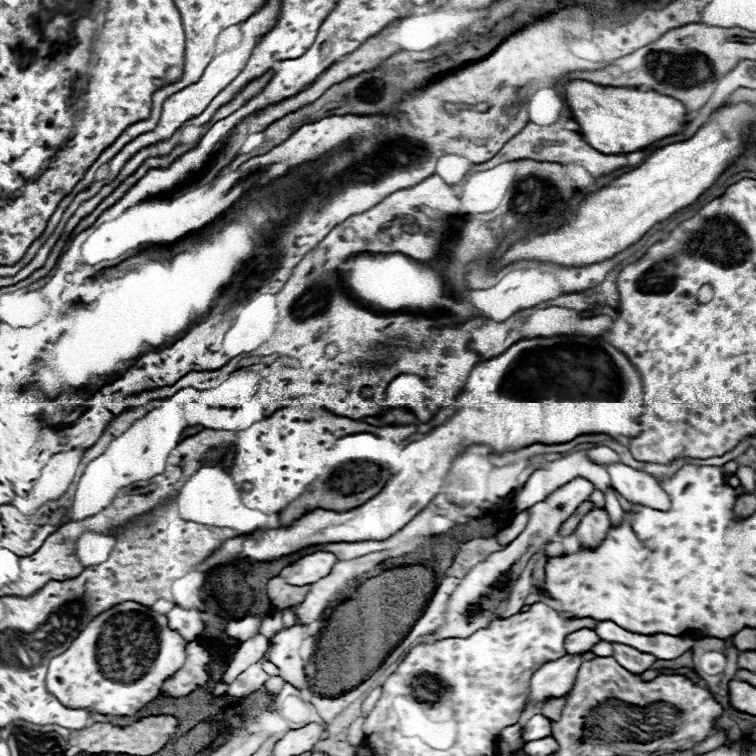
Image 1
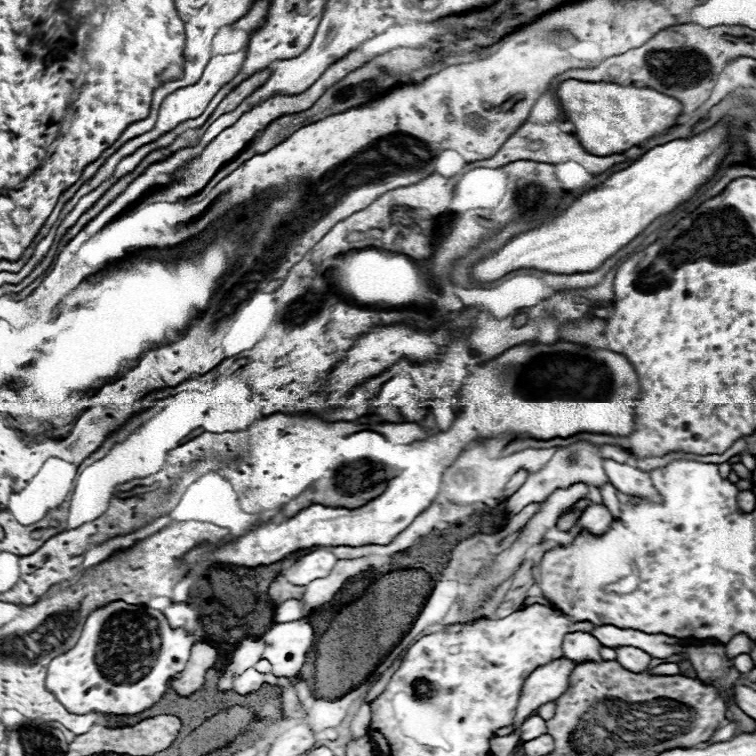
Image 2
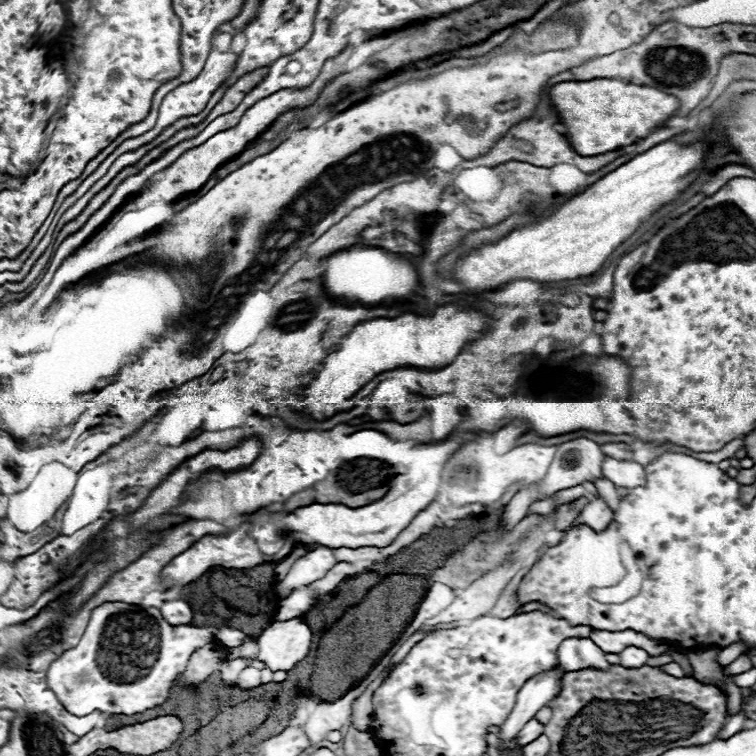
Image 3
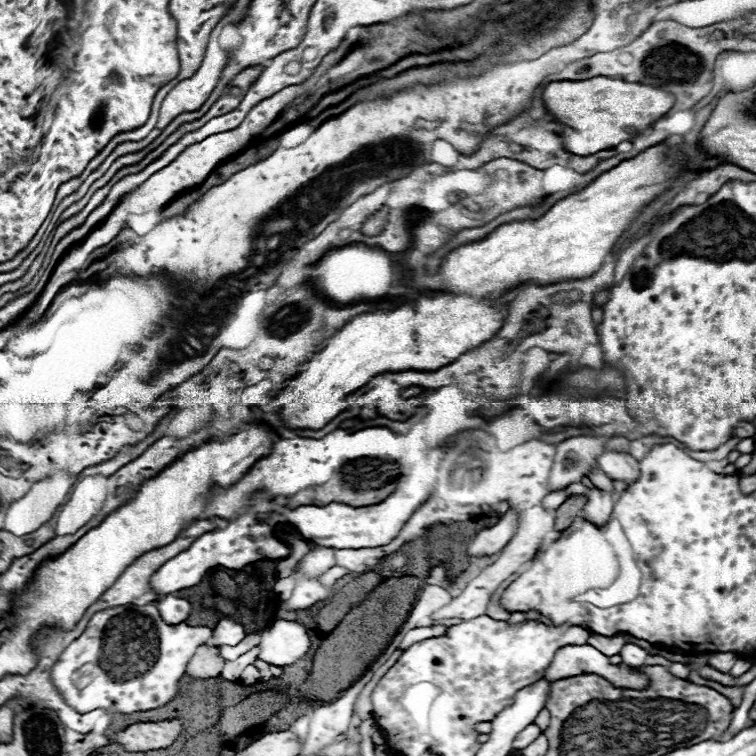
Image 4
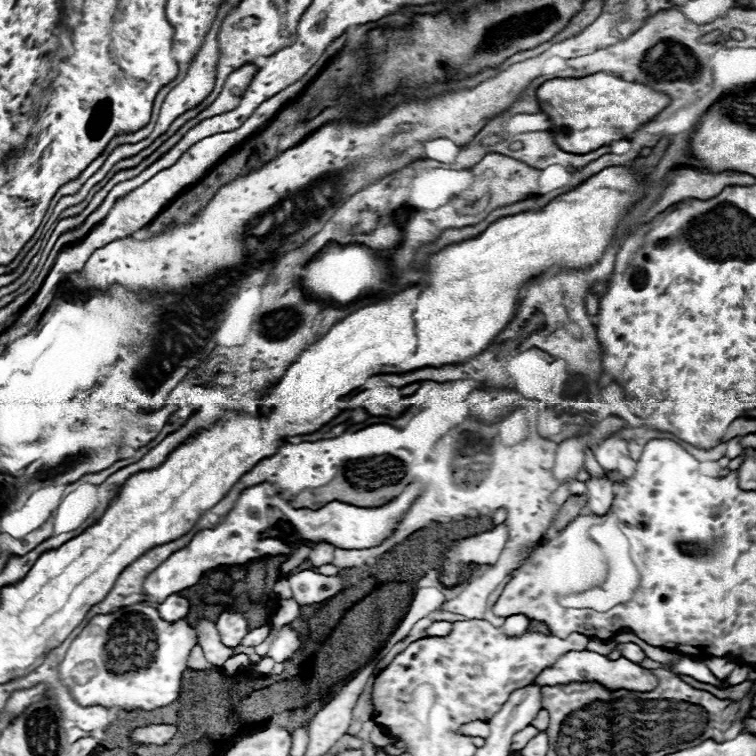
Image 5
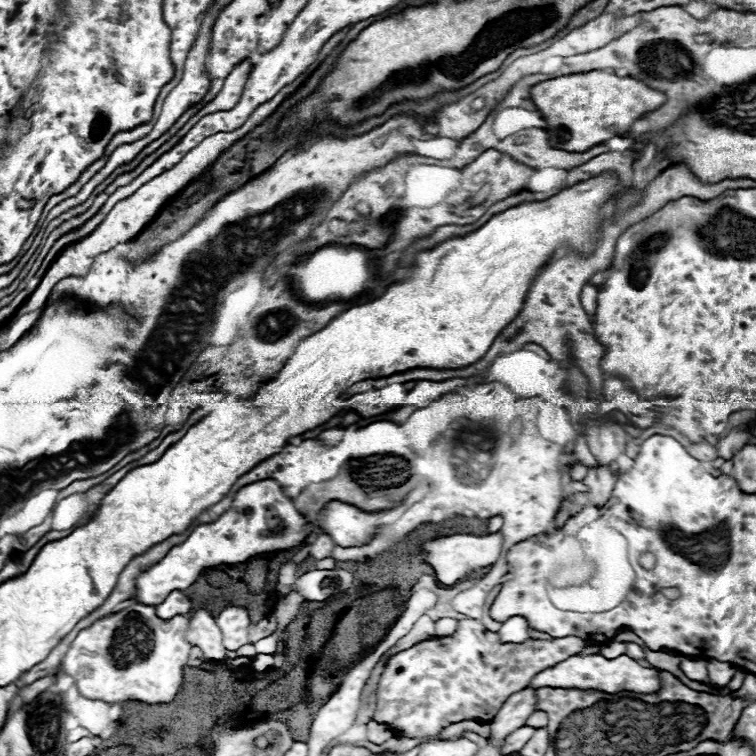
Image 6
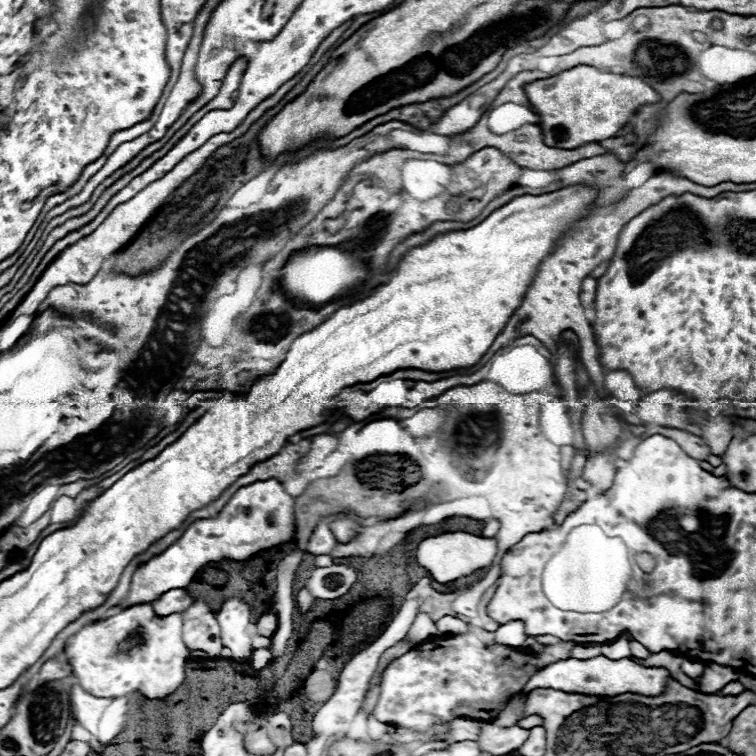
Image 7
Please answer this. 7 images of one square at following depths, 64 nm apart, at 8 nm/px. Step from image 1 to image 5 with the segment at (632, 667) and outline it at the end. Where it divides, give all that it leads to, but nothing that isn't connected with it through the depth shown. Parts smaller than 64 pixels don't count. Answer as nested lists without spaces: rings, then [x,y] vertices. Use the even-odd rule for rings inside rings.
[[[624,644],[622,646],[622,656],[628,658],[628,660],[632,660],[632,662],[636,662],[636,664],[640,664],[646,658],[644,652],[640,650],[640,646],[636,646],[636,644]]]

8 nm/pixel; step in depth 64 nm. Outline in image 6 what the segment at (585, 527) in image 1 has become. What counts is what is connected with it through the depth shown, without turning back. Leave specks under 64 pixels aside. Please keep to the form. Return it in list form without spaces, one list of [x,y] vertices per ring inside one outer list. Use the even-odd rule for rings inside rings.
[[[596,466],[596,468],[588,468],[588,474],[586,474],[586,478],[582,482],[590,488],[588,490],[590,504],[600,506],[610,498],[616,476],[612,474],[610,466]]]

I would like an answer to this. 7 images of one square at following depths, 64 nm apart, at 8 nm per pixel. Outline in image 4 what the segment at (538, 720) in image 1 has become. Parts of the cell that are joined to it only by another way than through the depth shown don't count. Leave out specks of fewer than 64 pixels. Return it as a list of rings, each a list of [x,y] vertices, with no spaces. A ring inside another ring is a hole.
[[[530,724],[530,726],[524,728],[522,732],[518,732],[512,748],[514,748],[514,750],[522,750],[522,748],[526,748],[532,740],[536,740],[536,736],[540,736],[540,734],[542,734],[542,730],[540,730],[536,724]]]

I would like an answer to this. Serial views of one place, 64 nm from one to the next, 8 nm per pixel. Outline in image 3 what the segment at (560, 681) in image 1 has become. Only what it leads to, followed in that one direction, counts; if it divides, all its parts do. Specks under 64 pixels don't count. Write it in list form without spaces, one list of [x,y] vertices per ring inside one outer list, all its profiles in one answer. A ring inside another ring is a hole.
[[[548,670],[544,674],[538,674],[534,678],[530,678],[520,692],[516,694],[516,704],[512,708],[512,712],[508,714],[508,718],[504,720],[504,724],[500,724],[500,732],[498,738],[502,742],[510,742],[520,728],[524,728],[524,724],[528,720],[532,720],[536,716],[536,712],[544,706],[548,706],[548,702],[560,692],[560,678],[564,672],[556,672],[556,670]]]

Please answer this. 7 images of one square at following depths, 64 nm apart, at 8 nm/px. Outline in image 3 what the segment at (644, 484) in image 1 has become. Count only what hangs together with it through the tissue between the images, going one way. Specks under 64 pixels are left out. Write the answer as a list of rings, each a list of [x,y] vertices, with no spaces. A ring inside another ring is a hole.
[[[604,456],[604,478],[612,480],[616,486],[624,486],[624,488],[636,488],[636,486],[644,486],[646,484],[646,476],[644,470],[638,462],[632,460],[616,460],[610,456]]]

